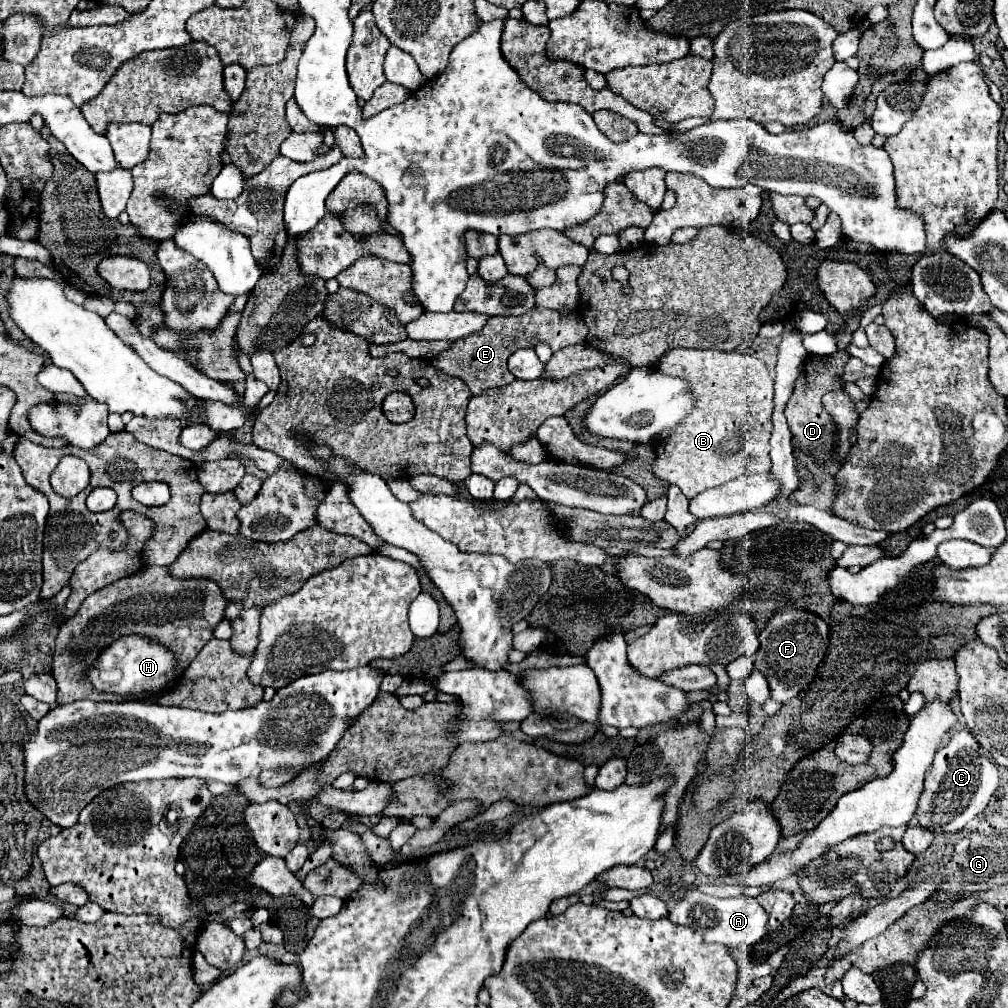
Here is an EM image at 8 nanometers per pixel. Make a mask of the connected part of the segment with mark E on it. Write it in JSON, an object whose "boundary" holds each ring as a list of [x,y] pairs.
{"boundary":[[[535,307],[525,315],[517,315],[517,317],[501,317],[501,315],[489,317],[487,325],[481,331],[453,341],[449,349],[435,355],[431,363],[443,373],[463,379],[473,395],[481,395],[487,389],[503,387],[515,379],[507,369],[507,359],[517,349],[535,347],[537,343],[547,343],[553,351],[559,351],[573,343],[583,343],[585,337],[587,337],[587,327],[581,317],[563,317],[557,311]]]}

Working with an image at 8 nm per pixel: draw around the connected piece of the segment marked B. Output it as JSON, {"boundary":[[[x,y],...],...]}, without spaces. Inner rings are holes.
{"boundary":[[[669,349],[669,353],[665,353],[653,365],[653,369],[663,375],[687,379],[695,399],[695,407],[685,417],[685,421],[677,423],[669,431],[657,433],[653,439],[653,447],[657,453],[653,461],[653,475],[657,479],[677,485],[687,499],[693,499],[701,491],[719,487],[743,473],[765,473],[771,469],[769,437],[773,429],[773,377],[761,359],[743,353],[725,353],[717,349]]]}

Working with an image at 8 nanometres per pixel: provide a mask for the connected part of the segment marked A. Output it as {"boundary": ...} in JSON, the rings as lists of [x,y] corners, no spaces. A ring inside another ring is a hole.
{"boundary":[[[687,889],[687,895],[671,905],[669,919],[673,923],[693,927],[709,943],[721,943],[735,949],[739,945],[759,943],[761,937],[767,933],[769,915],[763,911],[763,907],[755,899],[747,895],[739,895],[733,899],[717,899],[717,897],[701,893],[699,889]]]}

